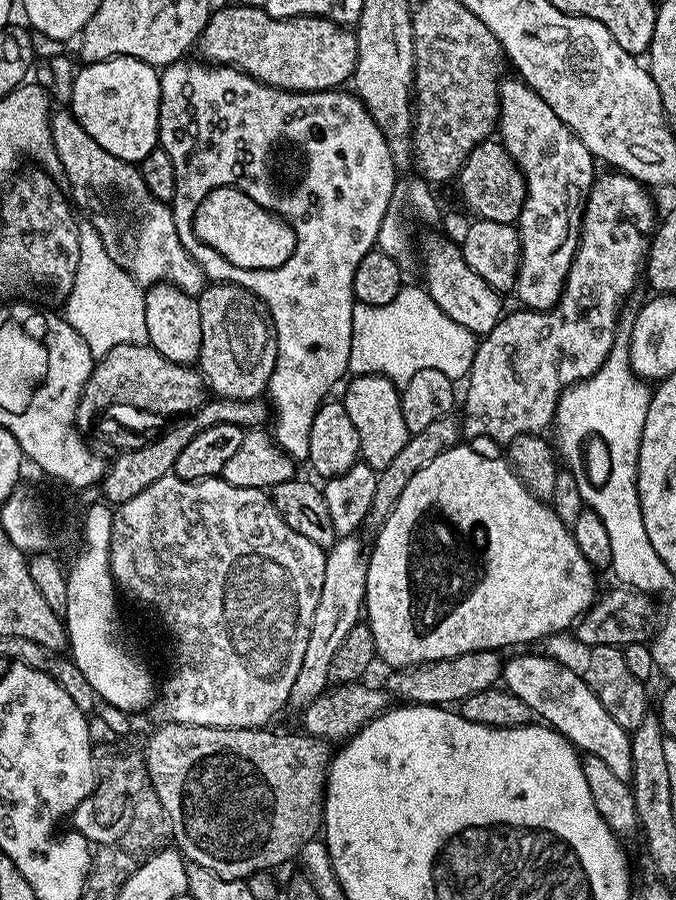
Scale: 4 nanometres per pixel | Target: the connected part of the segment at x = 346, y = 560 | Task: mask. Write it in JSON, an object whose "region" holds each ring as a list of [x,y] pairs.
{"region":[[[359,535],[341,536],[333,548],[326,552],[326,575],[322,577],[322,594],[318,597],[318,607],[314,609],[314,622],[310,622],[310,642],[306,642],[306,654],[302,666],[298,669],[298,678],[294,678],[294,687],[290,690],[289,705],[303,710],[314,698],[318,698],[330,687],[330,662],[334,662],[334,653],[354,626],[361,623],[365,611],[366,574],[368,556],[366,544]]]}

